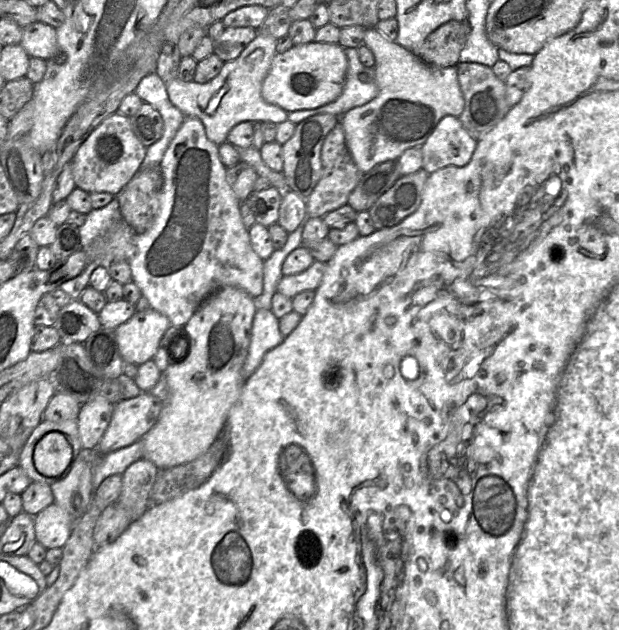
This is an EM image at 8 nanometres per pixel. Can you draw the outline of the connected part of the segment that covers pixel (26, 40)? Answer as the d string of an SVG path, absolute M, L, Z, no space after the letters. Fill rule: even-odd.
M40 21L23 27L20 45L33 58L49 60L59 54L56 29Z

